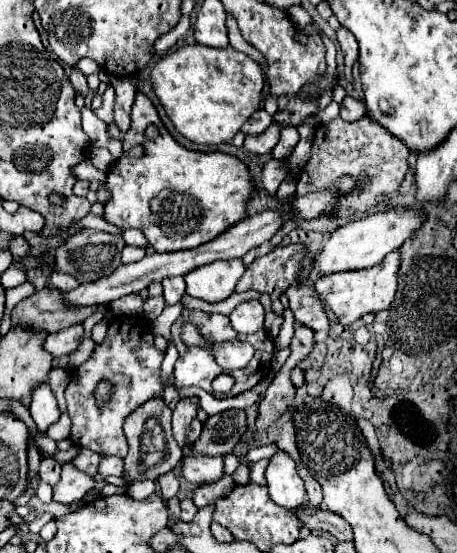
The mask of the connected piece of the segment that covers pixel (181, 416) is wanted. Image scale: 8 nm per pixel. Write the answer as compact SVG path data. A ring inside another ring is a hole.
M192 396L192 398L184 398L176 404L176 408L172 410L172 430L174 430L174 438L176 442L184 448L184 440L186 440L186 434L190 430L190 422L194 420L196 412L198 412L198 404L200 404L200 398L198 396Z

